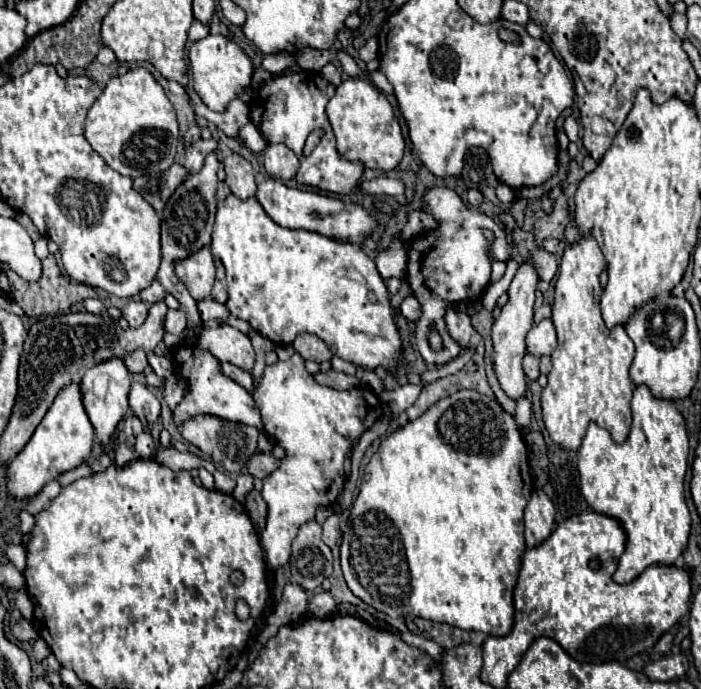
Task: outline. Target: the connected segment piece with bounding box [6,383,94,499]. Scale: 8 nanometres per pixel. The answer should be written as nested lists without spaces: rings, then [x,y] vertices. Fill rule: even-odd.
[[[78,383],[68,385],[62,389],[62,393],[54,399],[52,407],[48,409],[42,423],[36,427],[32,439],[28,445],[12,459],[8,465],[8,495],[16,499],[30,499],[36,493],[42,491],[42,487],[50,481],[54,481],[58,475],[76,469],[82,465],[92,451],[94,441],[94,427],[90,425],[90,419],[86,417],[86,411],[82,409],[82,395],[78,389]]]

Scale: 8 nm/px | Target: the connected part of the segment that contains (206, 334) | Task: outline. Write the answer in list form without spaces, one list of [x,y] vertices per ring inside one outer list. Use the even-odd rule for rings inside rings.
[[[222,323],[218,327],[204,327],[200,333],[200,345],[202,349],[208,349],[218,357],[222,363],[232,363],[240,369],[252,371],[254,367],[254,349],[242,331],[230,327],[228,323]]]

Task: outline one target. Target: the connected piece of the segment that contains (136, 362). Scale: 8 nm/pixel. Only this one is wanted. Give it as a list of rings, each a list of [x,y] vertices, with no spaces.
[[[136,349],[134,353],[130,353],[126,359],[124,359],[126,367],[130,373],[142,373],[144,367],[148,365],[148,359],[146,359],[146,353],[142,349]]]

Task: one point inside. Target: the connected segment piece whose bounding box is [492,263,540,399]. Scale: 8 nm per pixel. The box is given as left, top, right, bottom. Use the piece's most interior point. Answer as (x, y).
(509, 332)

